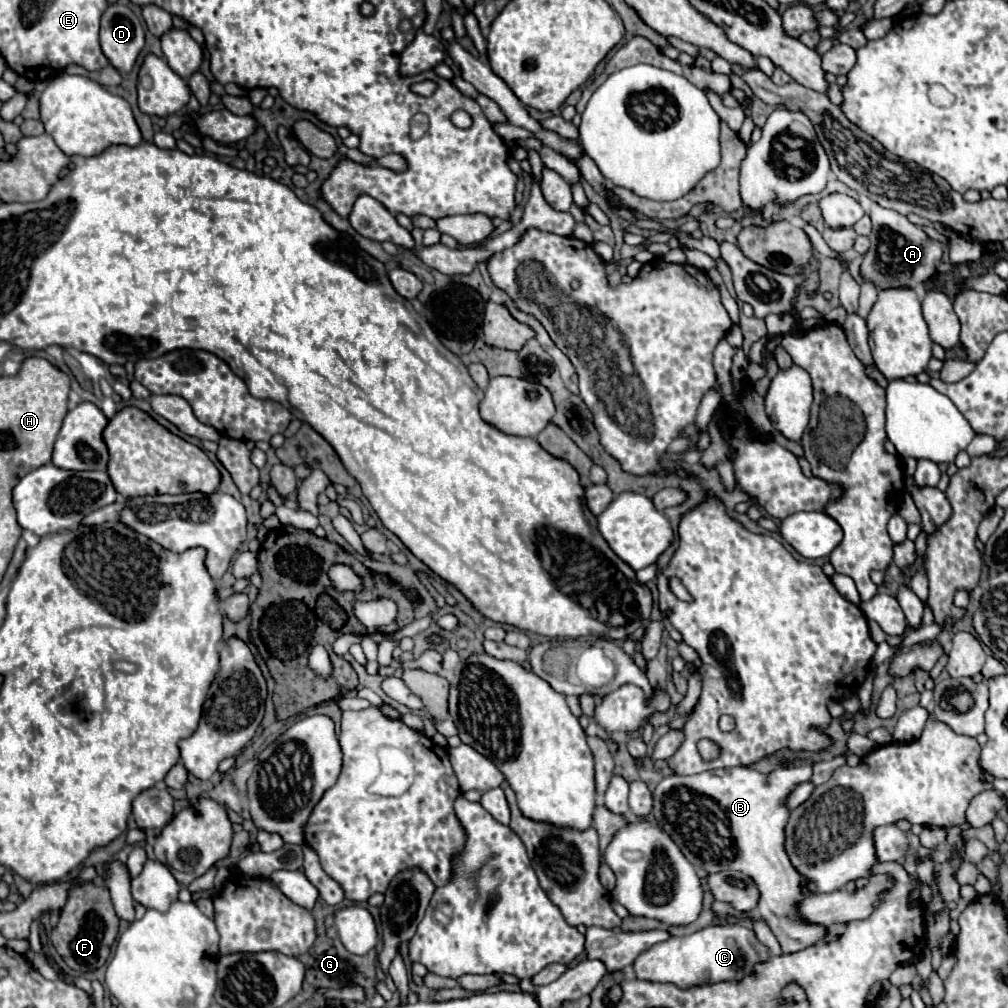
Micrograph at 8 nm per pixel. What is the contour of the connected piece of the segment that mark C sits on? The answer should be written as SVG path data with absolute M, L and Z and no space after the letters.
M726 923L726 925L708 925L692 935L684 935L684 937L668 937L668 941L656 943L650 949L646 949L644 953L640 953L634 961L634 971L636 977L642 981L650 981L650 983L672 983L678 989L692 989L696 985L714 985L720 981L742 981L744 977L754 973L754 967L760 961L768 961L770 953L768 947L762 945L756 937L756 933L740 923Z

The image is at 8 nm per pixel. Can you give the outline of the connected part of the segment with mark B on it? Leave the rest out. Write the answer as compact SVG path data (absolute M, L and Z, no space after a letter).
M810 765L774 769L770 773L726 767L688 777L664 777L654 791L652 815L656 823L672 837L692 865L708 873L734 869L756 881L762 895L758 901L760 917L772 929L782 953L798 953L808 945L818 945L828 935L824 925L812 925L800 917L798 903L806 897L804 875L794 869L784 849L784 827L790 815L786 797L798 783L810 777Z

